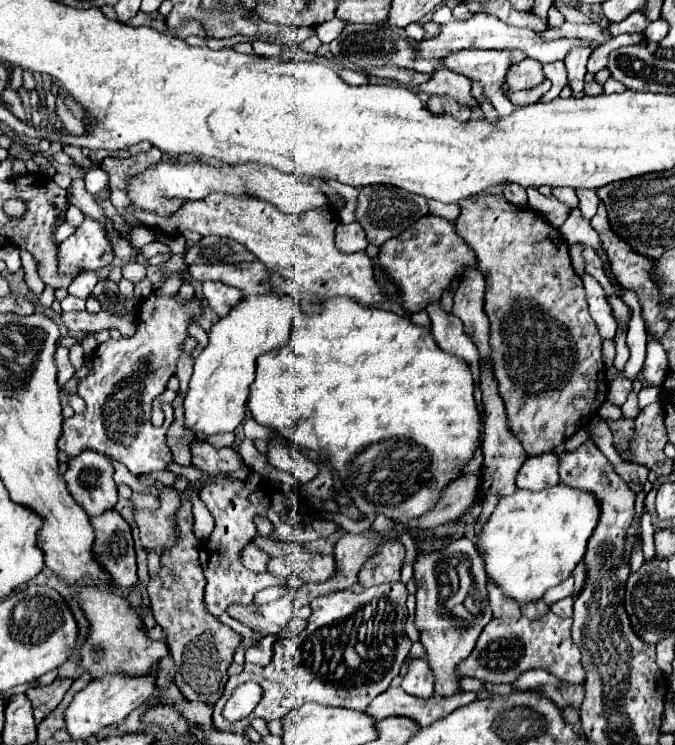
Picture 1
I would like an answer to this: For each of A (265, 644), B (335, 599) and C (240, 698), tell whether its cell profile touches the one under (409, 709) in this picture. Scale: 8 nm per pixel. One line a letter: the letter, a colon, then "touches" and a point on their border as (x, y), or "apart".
A: apart
B: touches (376, 697)
C: apart

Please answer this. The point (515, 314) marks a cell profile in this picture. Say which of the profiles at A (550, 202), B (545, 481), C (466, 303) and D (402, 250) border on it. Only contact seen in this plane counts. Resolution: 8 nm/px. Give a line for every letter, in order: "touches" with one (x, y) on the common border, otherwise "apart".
A: touches (543, 216)
B: touches (540, 454)
C: touches (486, 313)
D: touches (465, 243)

